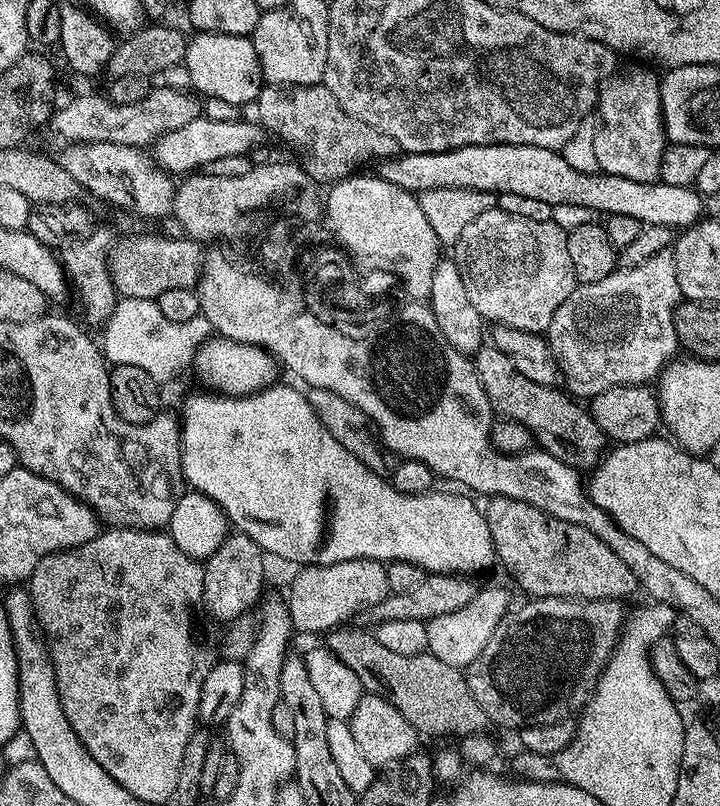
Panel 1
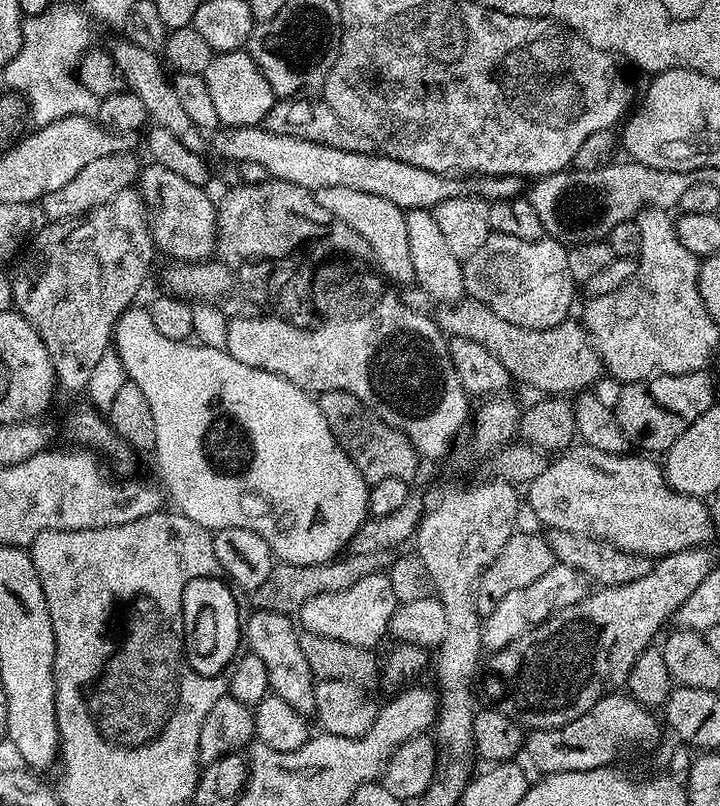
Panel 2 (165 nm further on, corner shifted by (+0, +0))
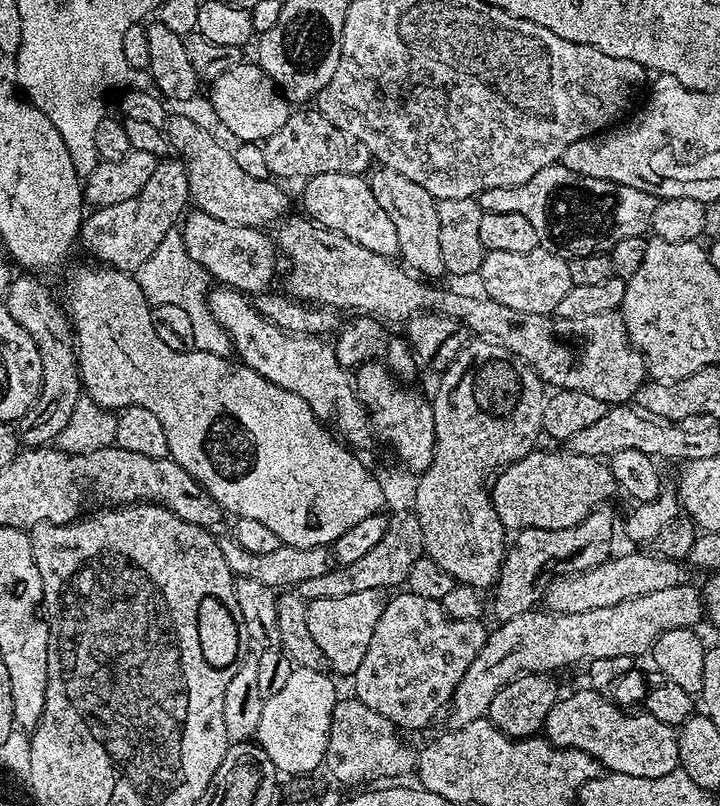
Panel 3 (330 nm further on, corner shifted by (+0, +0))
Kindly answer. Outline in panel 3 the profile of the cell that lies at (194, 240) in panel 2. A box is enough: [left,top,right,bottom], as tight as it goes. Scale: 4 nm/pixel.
[178,210,278,294]

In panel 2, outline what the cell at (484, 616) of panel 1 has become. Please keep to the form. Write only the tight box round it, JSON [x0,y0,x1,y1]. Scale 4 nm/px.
[483,562,589,653]

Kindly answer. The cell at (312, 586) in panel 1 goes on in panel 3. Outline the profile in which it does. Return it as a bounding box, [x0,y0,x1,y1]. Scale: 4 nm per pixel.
[306,590,386,677]

